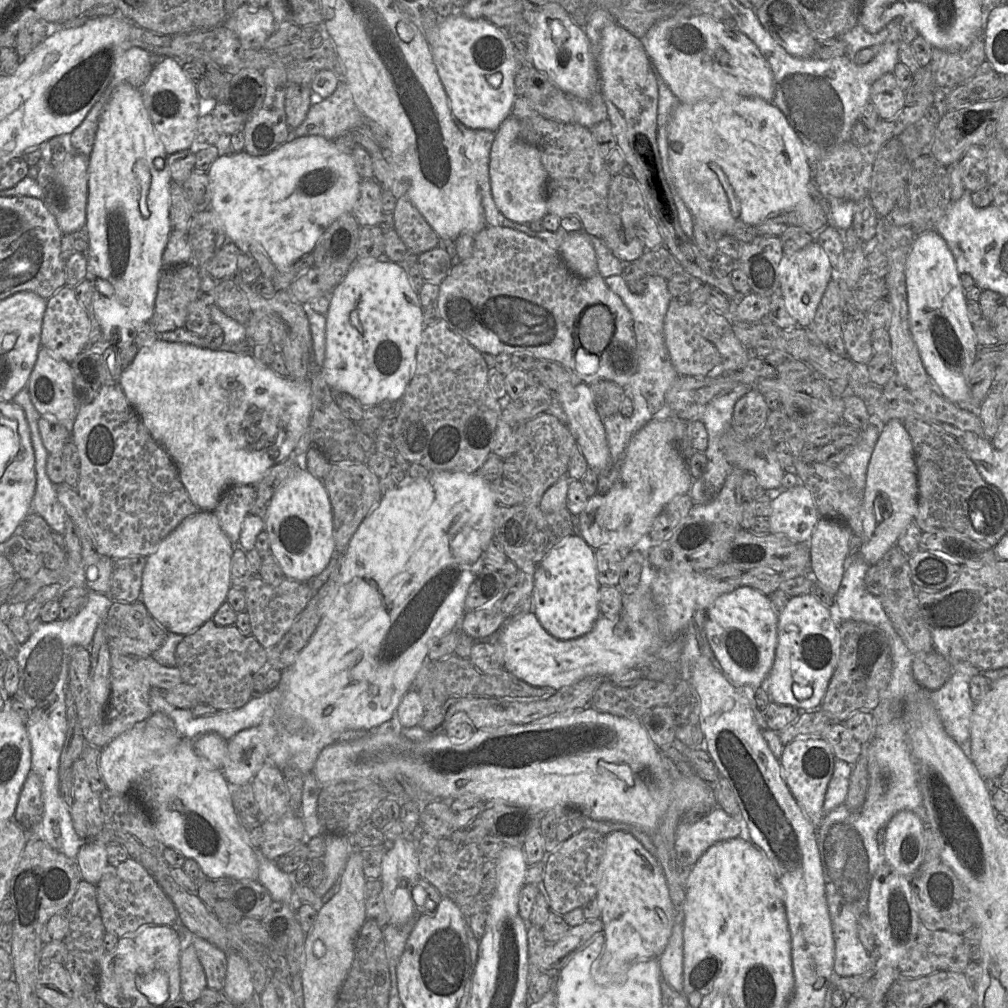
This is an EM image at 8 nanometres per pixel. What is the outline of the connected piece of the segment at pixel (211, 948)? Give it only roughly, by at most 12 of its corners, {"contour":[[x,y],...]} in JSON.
{"contour":[[197,935],[207,987],[222,991],[228,952]]}

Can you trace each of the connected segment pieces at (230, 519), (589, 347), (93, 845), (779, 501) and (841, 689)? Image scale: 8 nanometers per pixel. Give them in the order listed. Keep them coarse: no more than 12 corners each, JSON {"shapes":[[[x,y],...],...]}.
{"shapes":[[[254,485],[225,490],[213,511],[238,545],[256,499]],[[604,305],[581,315],[577,334],[590,355],[601,354],[616,333]],[[85,841],[76,862],[81,879],[93,885],[108,866],[107,845]],[[801,482],[772,501],[770,531],[808,542],[819,520]],[[838,621],[840,656],[821,709],[872,712],[892,673],[885,632]]]}

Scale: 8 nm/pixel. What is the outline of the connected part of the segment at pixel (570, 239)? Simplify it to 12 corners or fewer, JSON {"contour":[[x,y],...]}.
{"contour":[[584,231],[569,232],[558,251],[567,268],[589,278],[598,273]]}

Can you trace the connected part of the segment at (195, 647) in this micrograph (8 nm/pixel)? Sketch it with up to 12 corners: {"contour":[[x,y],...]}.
{"contour":[[210,619],[179,643],[176,666],[204,704],[251,698],[267,650]]}

